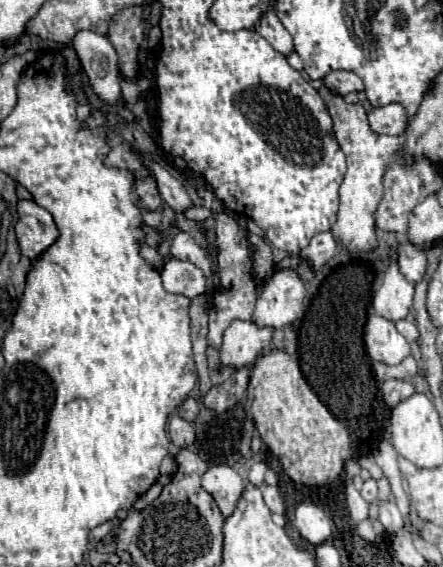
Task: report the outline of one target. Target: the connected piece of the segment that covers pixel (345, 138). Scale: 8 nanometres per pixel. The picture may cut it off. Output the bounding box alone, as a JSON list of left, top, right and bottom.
[327,96,401,250]

